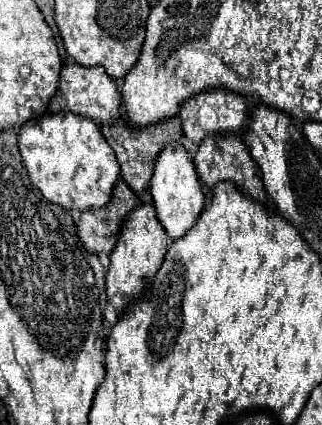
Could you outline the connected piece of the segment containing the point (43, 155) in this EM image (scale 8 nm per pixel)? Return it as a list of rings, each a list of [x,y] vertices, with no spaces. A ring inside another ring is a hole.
[[[70,111],[50,113],[38,121],[26,121],[18,133],[18,149],[34,187],[50,201],[64,209],[92,209],[106,205],[114,183],[120,177],[114,151],[100,133],[100,127],[86,117]]]

